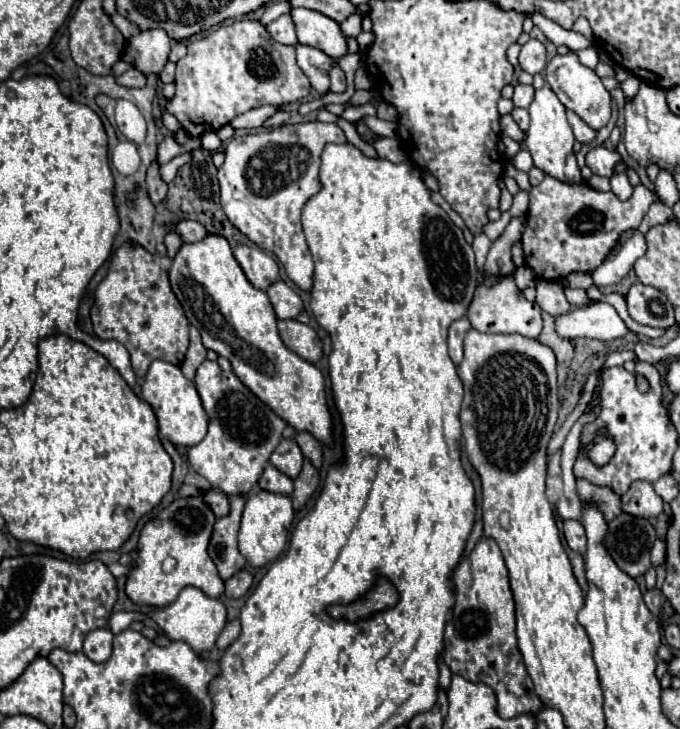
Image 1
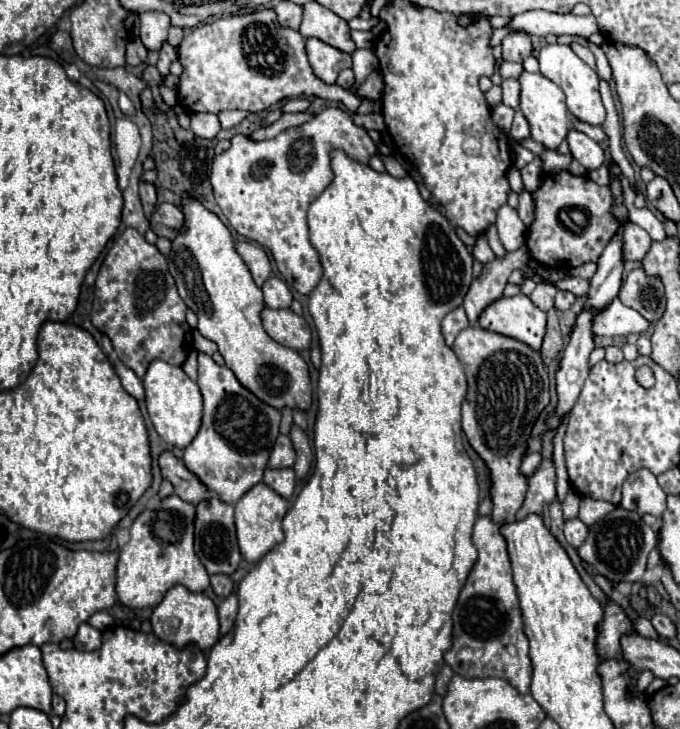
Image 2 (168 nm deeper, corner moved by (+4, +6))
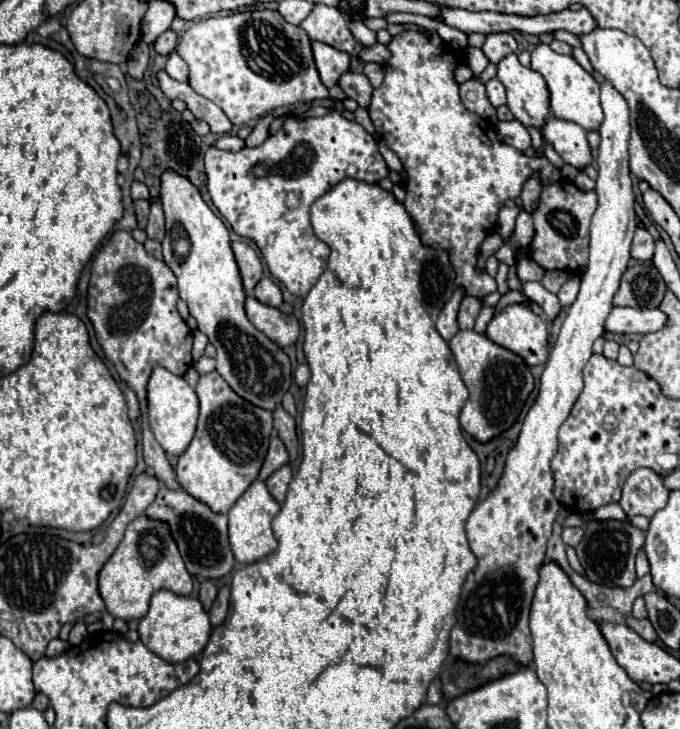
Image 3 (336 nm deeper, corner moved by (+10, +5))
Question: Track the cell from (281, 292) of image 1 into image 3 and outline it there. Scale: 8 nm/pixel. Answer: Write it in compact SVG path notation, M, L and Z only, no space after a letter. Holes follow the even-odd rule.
M262 278L256 284L254 298L260 300L262 304L268 304L268 306L274 306L274 308L278 308L282 304L282 292L280 292L280 288L270 278Z

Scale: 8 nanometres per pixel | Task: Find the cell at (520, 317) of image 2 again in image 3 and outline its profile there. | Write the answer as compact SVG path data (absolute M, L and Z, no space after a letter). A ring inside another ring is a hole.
M510 304L486 326L486 336L520 354L528 366L544 364L548 358L546 322L524 304Z

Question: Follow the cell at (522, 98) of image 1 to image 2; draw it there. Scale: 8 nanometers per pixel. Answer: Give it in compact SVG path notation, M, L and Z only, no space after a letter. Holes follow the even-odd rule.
M504 79L500 87L502 87L502 103L518 109L518 103L520 103L520 83L518 83L518 79Z

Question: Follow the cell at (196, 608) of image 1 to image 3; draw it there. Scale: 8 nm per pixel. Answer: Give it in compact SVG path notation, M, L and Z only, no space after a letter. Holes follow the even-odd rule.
M158 590L152 596L148 614L140 620L138 626L140 640L148 650L152 650L156 656L164 658L166 662L184 662L188 658L198 656L204 646L208 644L208 638L212 634L212 624L208 618L208 612L204 610L202 602L192 596L178 596L170 590Z

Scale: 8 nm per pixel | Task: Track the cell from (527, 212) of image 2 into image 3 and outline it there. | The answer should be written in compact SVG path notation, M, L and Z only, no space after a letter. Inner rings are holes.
M520 210L518 218L516 218L516 230L514 230L514 236L516 236L518 244L524 246L524 250L528 252L528 246L530 246L532 236L534 236L534 226L532 226L532 216L530 216L526 210Z

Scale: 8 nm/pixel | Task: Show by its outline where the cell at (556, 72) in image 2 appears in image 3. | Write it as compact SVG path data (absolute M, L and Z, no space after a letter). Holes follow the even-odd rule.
M540 44L532 52L532 70L540 72L548 84L550 108L554 116L558 116L560 120L576 122L584 130L600 128L600 122L604 120L604 114L600 108L600 86L572 56L562 56L554 52L548 44Z

